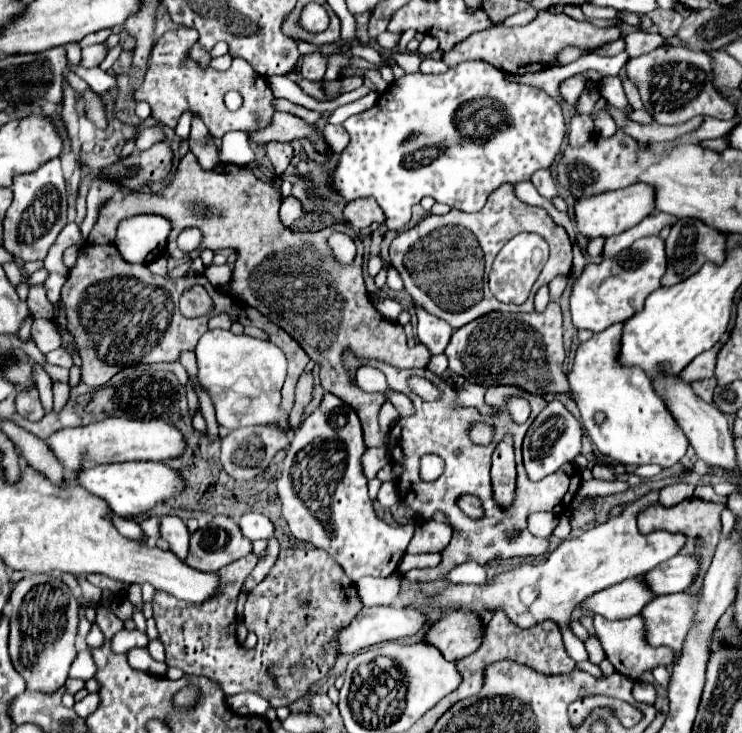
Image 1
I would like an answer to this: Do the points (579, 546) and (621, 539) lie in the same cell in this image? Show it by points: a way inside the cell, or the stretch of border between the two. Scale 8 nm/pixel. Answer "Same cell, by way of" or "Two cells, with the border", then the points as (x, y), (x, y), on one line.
Same cell, by way of (600, 543)

